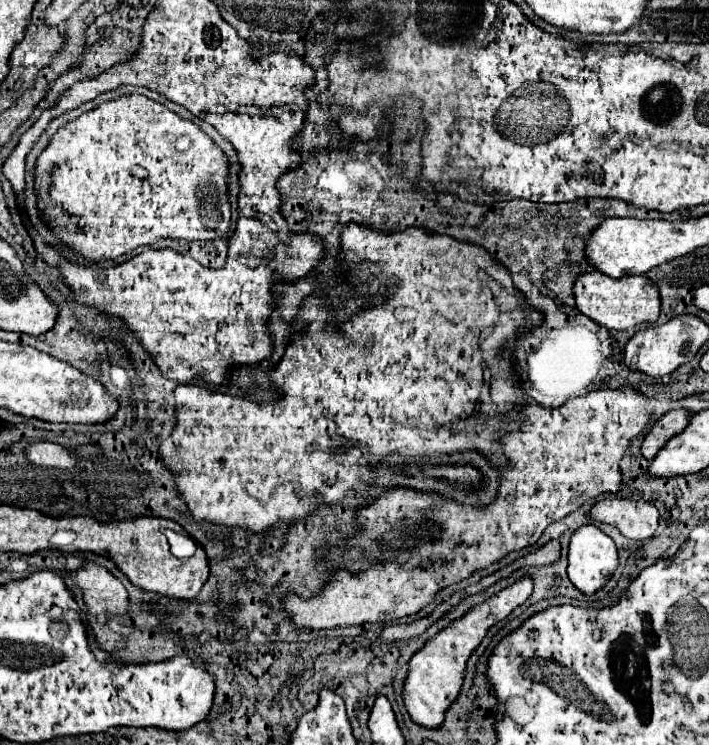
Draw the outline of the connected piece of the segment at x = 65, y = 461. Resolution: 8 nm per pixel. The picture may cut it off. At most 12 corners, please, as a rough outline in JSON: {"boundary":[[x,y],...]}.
{"boundary":[[33,443],[27,459],[69,471],[77,455],[55,443]]}

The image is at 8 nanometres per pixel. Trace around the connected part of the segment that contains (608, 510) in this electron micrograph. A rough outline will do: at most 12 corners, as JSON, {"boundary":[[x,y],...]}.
{"boundary":[[599,499],[587,517],[645,541],[659,525],[647,501]]}

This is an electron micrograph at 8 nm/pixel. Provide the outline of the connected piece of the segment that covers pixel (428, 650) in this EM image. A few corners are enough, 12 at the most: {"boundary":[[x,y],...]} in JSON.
{"boundary":[[529,577],[453,621],[409,661],[405,707],[439,729],[487,631],[533,591]]}

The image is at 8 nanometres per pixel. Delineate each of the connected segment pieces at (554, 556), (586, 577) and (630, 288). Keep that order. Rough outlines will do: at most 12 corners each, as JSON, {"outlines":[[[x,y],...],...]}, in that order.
{"outlines":[[[559,541],[527,555],[527,567],[551,565],[561,555]],[[593,525],[569,543],[567,575],[585,595],[619,565],[611,537]],[[583,273],[583,315],[619,331],[655,323],[659,287],[645,275]]]}

